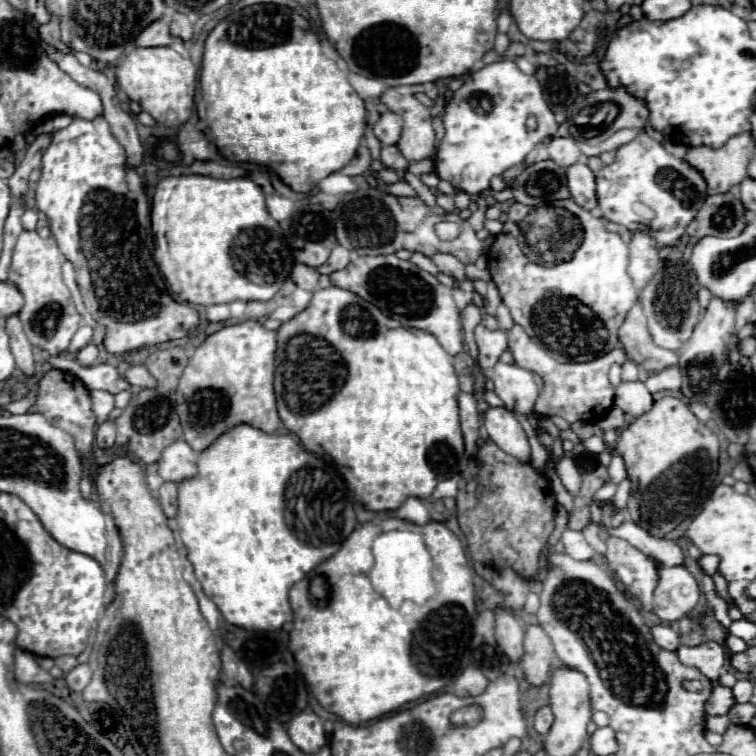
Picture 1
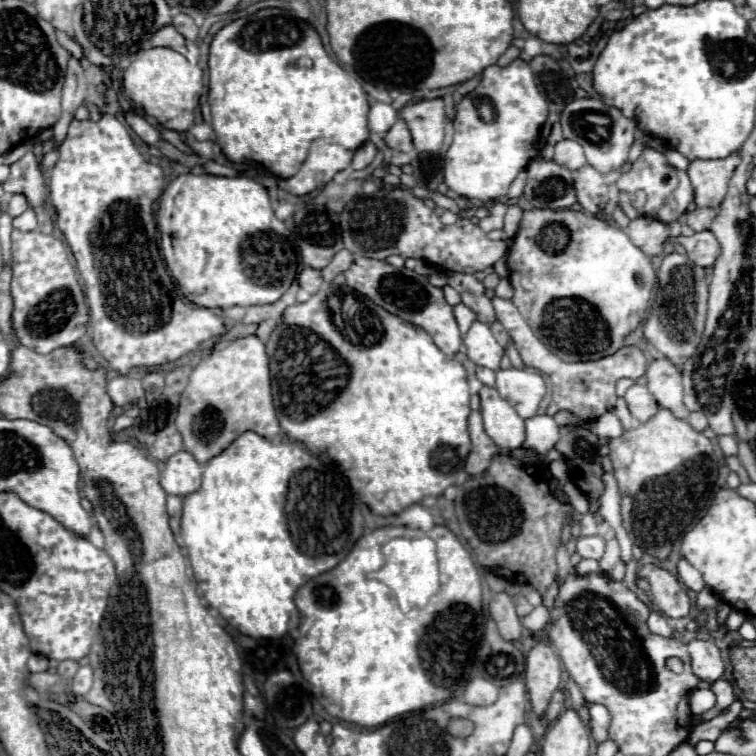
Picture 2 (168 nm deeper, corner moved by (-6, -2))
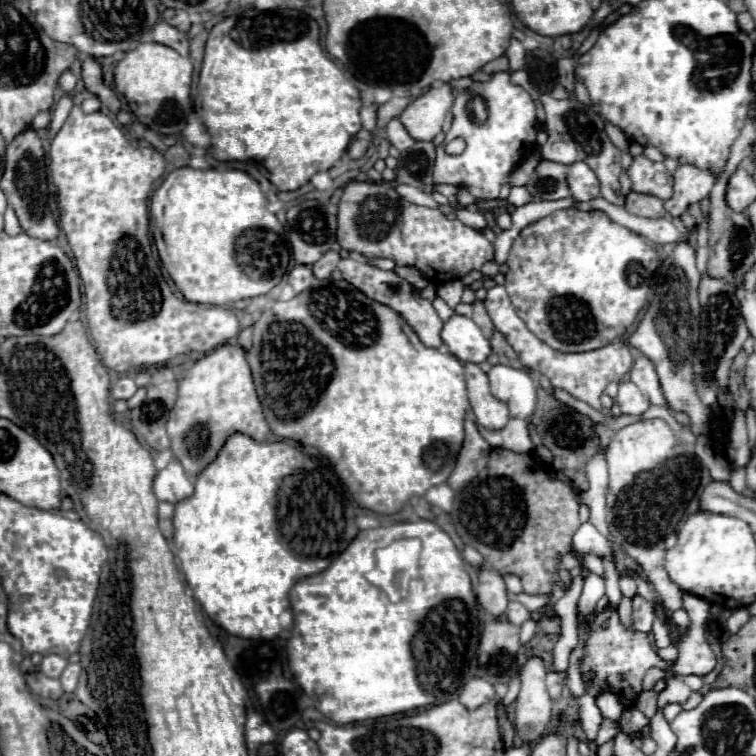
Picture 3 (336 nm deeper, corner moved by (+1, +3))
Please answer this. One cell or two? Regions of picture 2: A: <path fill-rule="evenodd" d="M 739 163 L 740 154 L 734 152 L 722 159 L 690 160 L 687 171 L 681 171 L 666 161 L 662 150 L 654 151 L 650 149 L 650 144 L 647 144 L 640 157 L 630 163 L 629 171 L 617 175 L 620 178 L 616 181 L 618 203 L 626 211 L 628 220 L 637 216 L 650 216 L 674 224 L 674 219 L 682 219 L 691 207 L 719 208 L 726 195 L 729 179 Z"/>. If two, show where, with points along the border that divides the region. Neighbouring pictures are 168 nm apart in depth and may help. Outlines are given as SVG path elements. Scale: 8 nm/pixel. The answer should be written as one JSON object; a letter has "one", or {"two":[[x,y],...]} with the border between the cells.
{"A":{"two":[[687,171],[692,190],[692,206]]}}

